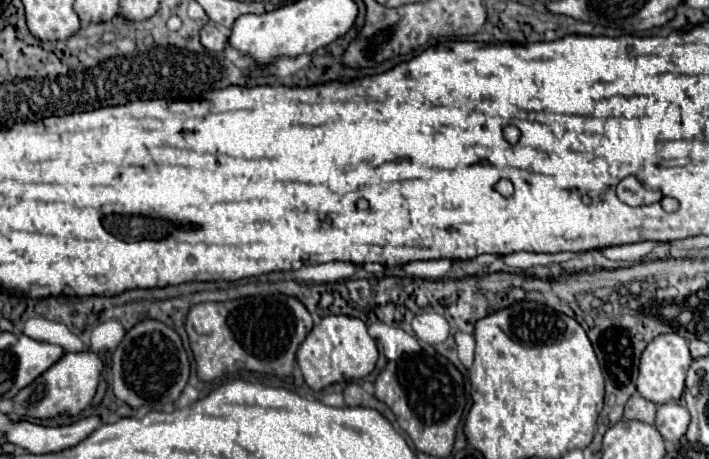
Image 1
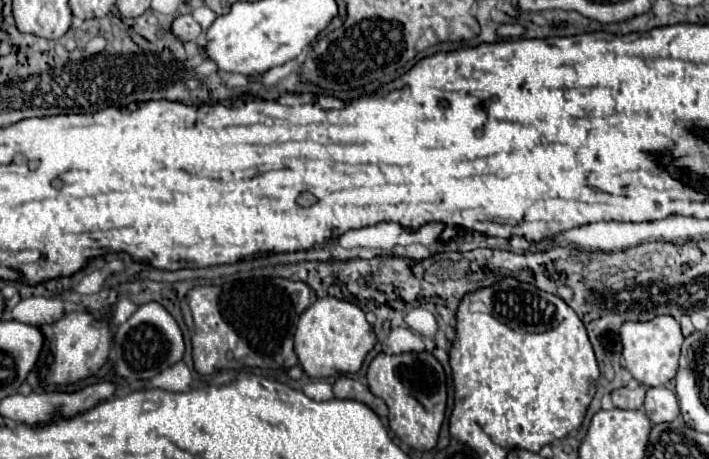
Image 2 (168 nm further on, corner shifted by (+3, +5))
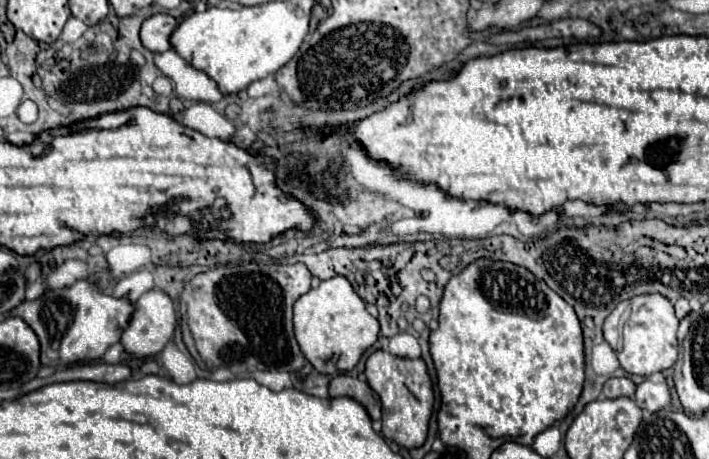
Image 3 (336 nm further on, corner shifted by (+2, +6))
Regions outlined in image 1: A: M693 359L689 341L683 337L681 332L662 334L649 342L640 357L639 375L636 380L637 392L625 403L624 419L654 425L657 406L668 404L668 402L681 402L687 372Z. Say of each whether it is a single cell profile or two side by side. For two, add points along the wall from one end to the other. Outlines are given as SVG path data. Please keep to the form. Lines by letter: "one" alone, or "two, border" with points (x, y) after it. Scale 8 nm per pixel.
A: two, border (637, 391), (642, 397), (648, 399), (656, 406)

